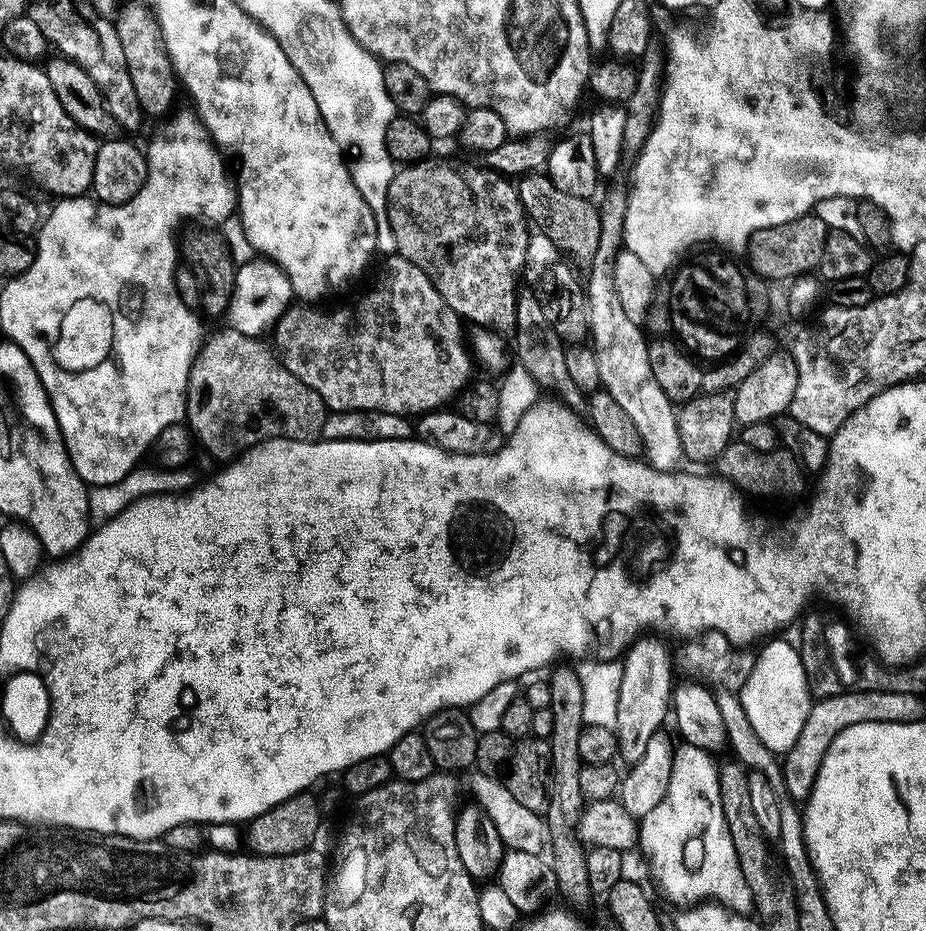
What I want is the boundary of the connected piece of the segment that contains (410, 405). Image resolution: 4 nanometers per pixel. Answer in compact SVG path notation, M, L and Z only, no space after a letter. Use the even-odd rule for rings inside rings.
M392 254L392 257L389 258L388 261L384 264L384 273L380 276L380 281L377 282L376 285L373 286L372 289L369 290L368 293L365 294L364 297L361 298L360 301L356 304L356 309L353 312L344 312L340 316L340 320L336 320L336 316L332 312L319 312L319 307L316 306L300 306L304 308L296 308L297 306L289 307L288 311L284 313L284 315L278 320L274 326L274 333L276 332L276 340L280 343L280 348L278 347L279 355L282 357L284 365L295 374L302 382L306 382L306 386L310 386L310 390L314 390L321 398L322 402L324 403L325 408L331 410L333 413L336 414L343 414L346 412L382 412L382 413L390 413L394 414L395 416L404 416L407 418L416 418L419 417L421 414L427 414L430 412L435 412L437 410L443 409L445 407L444 404L453 399L456 393L461 392L464 389L464 385L469 383L470 375L468 376L468 371L471 370L473 361L470 359L470 352L469 349L466 347L466 332L464 336L464 332L460 329L460 324L462 325L461 317L457 316L454 310L450 310L448 308L448 304L442 298L442 294L438 294L438 290L436 287L430 282L430 278L426 275L425 272L422 270L418 270L418 266L414 266L414 262L410 262L406 257L401 256L399 254Z

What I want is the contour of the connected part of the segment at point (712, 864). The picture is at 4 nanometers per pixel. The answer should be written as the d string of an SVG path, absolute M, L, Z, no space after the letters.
M684 746L675 755L672 765L672 777L668 781L668 790L662 802L654 806L643 817L642 832L646 837L656 836L652 840L652 864L656 867L656 876L660 879L660 888L676 904L680 906L696 906L699 900L717 900L725 909L736 914L748 914L753 911L750 886L746 886L746 878L740 869L740 859L732 841L728 823L722 808L720 793L720 774L718 764L709 753Z

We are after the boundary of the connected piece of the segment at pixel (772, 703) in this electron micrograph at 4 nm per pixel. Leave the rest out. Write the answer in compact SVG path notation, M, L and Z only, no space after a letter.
M780 638L769 639L763 645L765 648L761 650L756 665L751 665L738 695L754 734L762 738L772 753L783 754L792 749L794 742L798 742L798 734L802 734L802 726L806 726L806 714L812 709L814 696L808 693L810 672L803 668L799 647L776 639Z

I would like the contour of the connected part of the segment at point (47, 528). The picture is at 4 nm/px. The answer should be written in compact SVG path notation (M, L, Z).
M40 380L36 383L36 400L20 400L20 408L24 412L12 416L16 432L20 432L12 440L20 440L20 448L24 448L24 460L16 460L16 488L20 488L20 512L16 518L35 530L49 557L63 558L75 553L90 535L90 488L70 462L52 404Z

